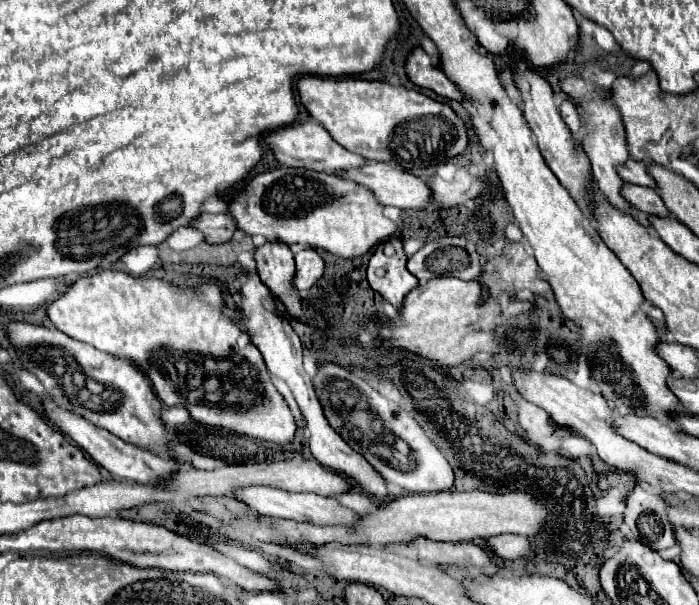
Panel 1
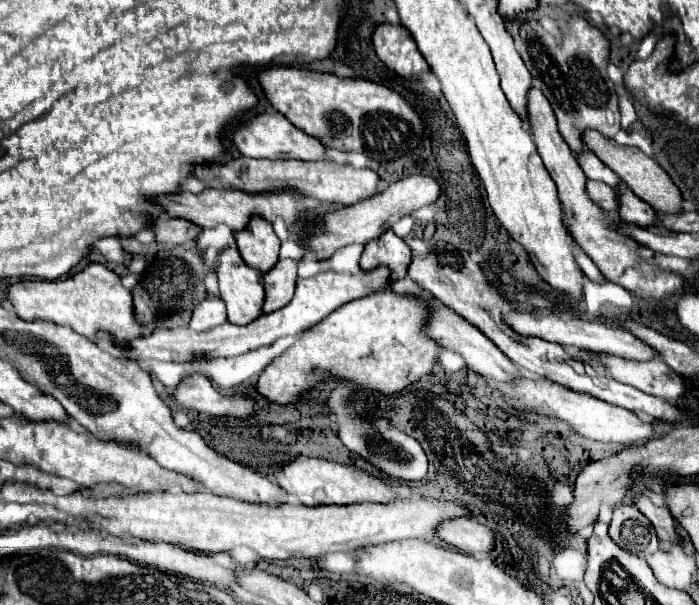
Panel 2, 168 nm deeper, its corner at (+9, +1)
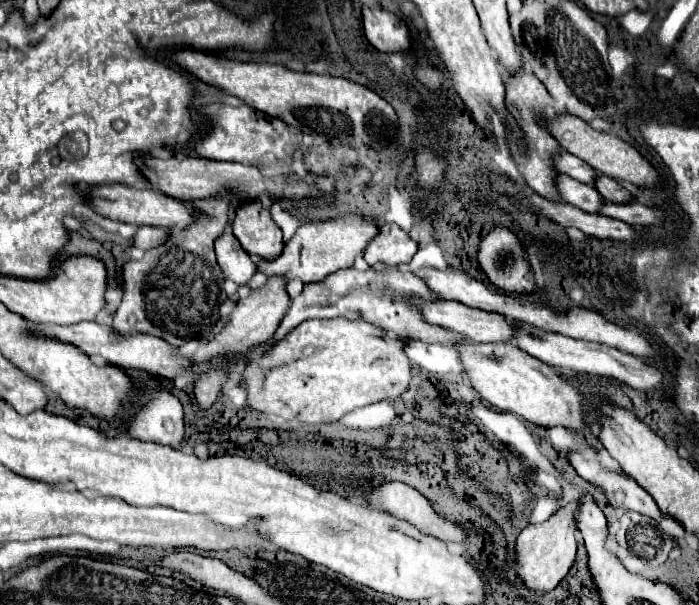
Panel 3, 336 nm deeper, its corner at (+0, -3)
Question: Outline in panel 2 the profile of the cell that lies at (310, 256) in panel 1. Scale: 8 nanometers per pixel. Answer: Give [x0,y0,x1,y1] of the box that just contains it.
[261,259,297,313]

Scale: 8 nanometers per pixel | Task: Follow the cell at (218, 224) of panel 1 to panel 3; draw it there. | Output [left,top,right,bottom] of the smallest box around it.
[132,227,168,251]

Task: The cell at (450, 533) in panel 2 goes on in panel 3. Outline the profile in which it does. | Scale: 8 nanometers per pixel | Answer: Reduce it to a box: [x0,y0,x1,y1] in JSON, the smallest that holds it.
[364,483,464,543]

